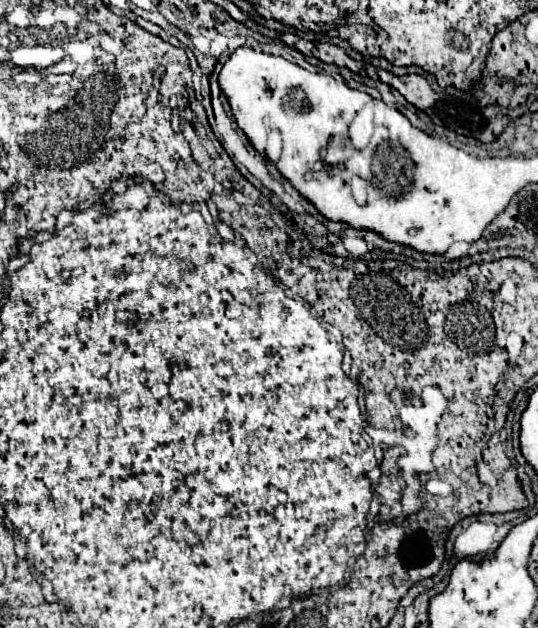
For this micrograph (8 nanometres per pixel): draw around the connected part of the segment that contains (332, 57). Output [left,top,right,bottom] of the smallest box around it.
[317,42,357,72]

